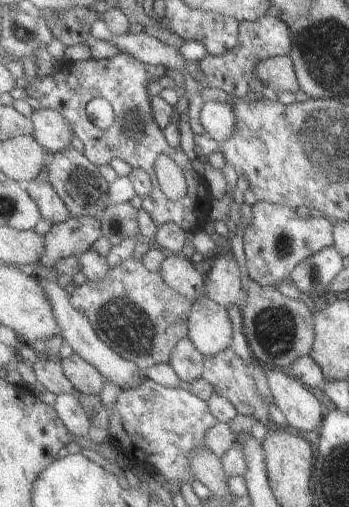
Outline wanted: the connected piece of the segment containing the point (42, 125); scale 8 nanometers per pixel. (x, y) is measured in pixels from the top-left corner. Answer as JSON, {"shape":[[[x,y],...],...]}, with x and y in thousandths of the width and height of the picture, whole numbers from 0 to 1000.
{"shape":[[[120,209],[95,221],[92,231],[103,245],[100,272],[149,304],[203,286],[212,260],[201,241],[163,215]]]}

